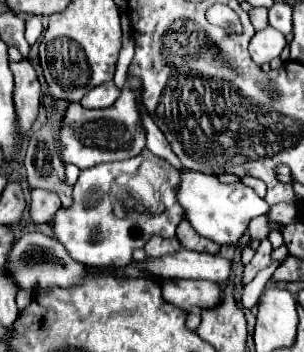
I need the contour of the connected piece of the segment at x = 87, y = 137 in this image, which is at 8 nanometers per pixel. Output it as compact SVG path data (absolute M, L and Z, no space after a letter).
M123 90L113 106L101 110L87 110L79 102L71 102L59 130L59 148L63 162L75 164L81 170L101 162L127 160L137 156L145 148L145 128L141 124L133 92Z

